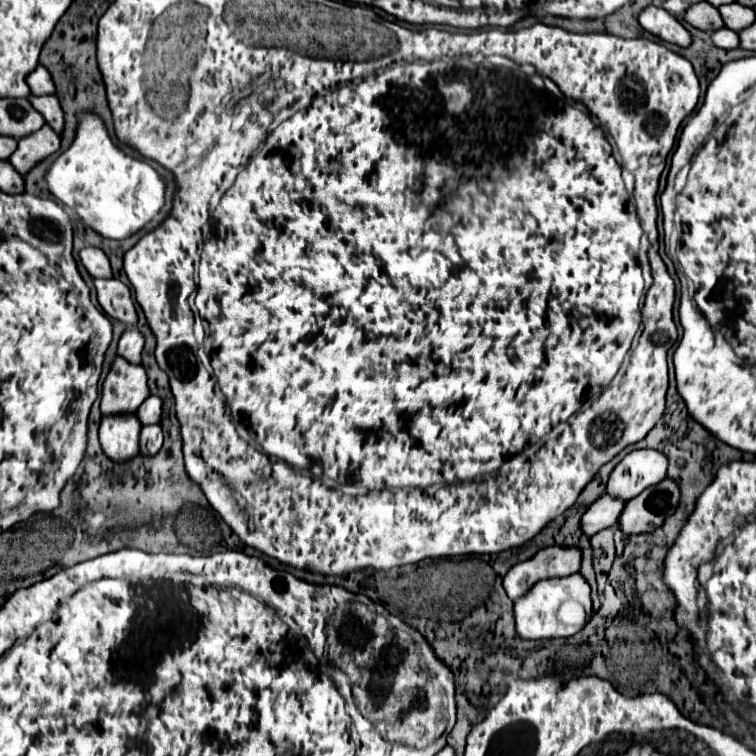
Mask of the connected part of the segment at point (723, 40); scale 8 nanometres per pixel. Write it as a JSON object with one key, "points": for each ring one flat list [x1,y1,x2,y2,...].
{"points":[[727,27,715,31,715,33,711,35,711,39,713,39,713,43,715,43,717,47,721,47,721,49,737,49,737,47,739,47,739,33,735,33,735,31,727,29]]}

